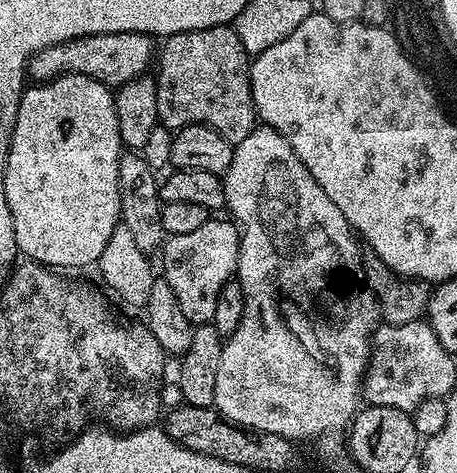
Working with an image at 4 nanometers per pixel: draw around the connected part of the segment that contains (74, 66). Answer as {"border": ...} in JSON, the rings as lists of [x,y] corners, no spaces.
{"border":[[[87,33],[84,37],[77,37],[35,53],[28,62],[28,73],[38,83],[51,81],[52,78],[65,73],[79,73],[80,75],[88,75],[97,81],[102,81],[105,85],[117,87],[143,76],[149,70],[146,69],[149,65],[151,68],[156,57],[156,45],[153,45],[153,43],[155,44],[145,33]]]}

